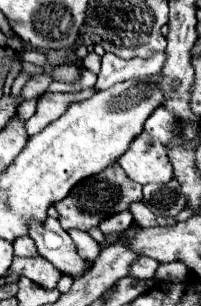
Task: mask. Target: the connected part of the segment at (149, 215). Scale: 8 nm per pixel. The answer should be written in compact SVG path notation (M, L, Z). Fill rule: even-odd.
M142 201L131 204L130 212L134 216L134 224L138 224L142 228L148 228L148 226L172 226L172 224L176 224L174 218L162 218L162 216L156 216L154 212L150 212Z

